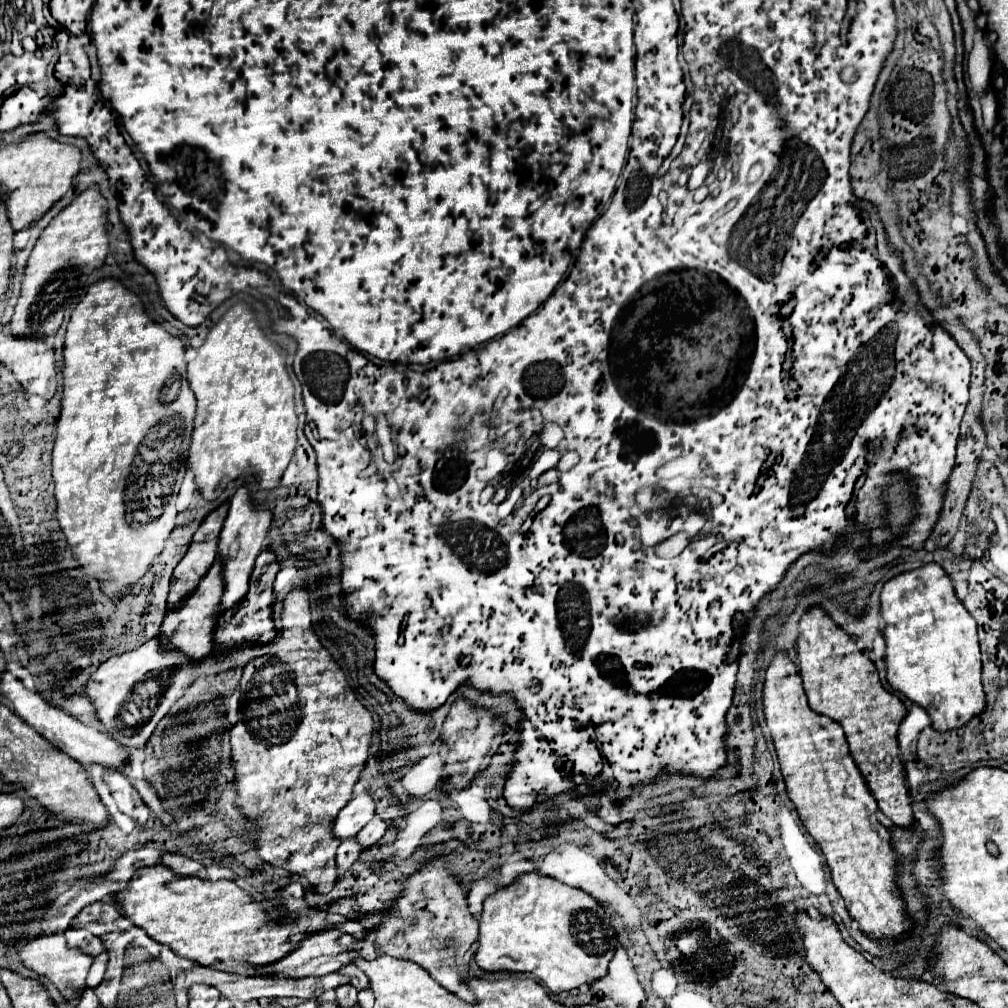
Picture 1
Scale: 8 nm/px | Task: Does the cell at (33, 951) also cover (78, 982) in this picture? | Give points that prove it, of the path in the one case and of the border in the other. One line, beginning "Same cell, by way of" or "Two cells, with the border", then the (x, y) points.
Same cell, by way of (75, 976)

